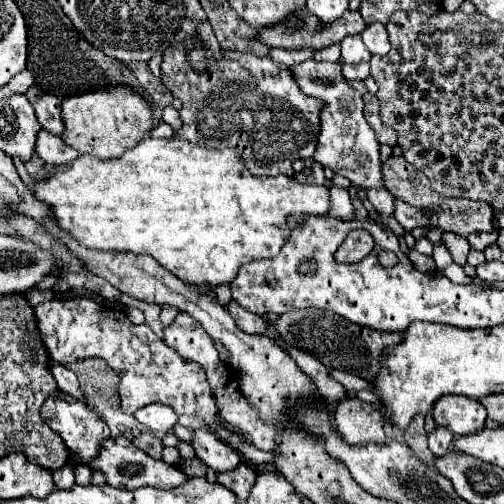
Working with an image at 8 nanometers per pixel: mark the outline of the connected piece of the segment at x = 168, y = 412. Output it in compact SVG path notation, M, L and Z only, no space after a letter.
M153 404L153 406L145 406L141 410L137 410L133 416L139 424L143 424L147 430L151 432L169 432L173 428L173 410L169 406L161 406L161 404Z

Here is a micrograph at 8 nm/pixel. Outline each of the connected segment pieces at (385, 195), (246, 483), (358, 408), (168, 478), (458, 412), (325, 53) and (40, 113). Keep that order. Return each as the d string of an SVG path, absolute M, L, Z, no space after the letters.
M369 188L367 190L367 198L373 204L373 208L381 214L381 216L391 216L395 212L393 206L393 194L389 194L385 188Z
M241 462L241 466L237 466L231 472L219 472L217 482L231 488L237 494L237 498L243 502L249 496L249 490L251 490L251 484L253 484L255 476L257 474L253 472L253 468L249 468L247 464Z
M343 398L333 412L335 426L345 442L349 444L367 444L367 442L385 442L381 412L359 398Z
M123 436L105 438L99 446L99 454L89 462L89 468L103 472L109 486L125 488L125 490L135 490L139 486L173 488L173 486L179 486L181 482L185 482L185 474L177 466L169 466L163 460L155 460L155 458L147 456L143 450L139 450L131 440L127 440Z
M441 396L433 404L433 420L437 426L451 430L457 436L473 434L485 426L487 414L477 400L467 396Z
M339 44L325 46L325 48L317 50L313 58L317 58L317 60L329 60L329 62L333 62L333 60L339 60L339 58L341 58L341 52L339 52L339 48L341 48Z
M32 86L25 93L32 106L35 106L35 116L39 124L55 136L63 136L63 118L61 118L61 100L53 94L47 94Z

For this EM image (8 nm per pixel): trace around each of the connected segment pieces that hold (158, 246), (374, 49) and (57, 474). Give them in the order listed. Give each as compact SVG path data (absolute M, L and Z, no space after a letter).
M173 134L173 138L145 138L141 140L137 146L129 148L123 152L123 156L119 158L109 158L109 160L99 160L95 156L79 156L77 160L73 160L71 164L67 164L65 168L61 168L59 172L55 172L51 178L47 180L39 180L35 184L35 194L37 198L41 198L41 202L49 202L49 206L53 206L53 216L57 218L57 224L63 230L69 230L69 234L73 234L83 246L89 246L93 250L125 250L125 252L133 252L133 254L149 254L153 256L165 270L169 270L171 274L175 274L177 278L189 282L189 284L197 284L197 286L221 286L221 284L231 284L239 272L239 268L243 264L249 264L253 260L263 260L263 258L273 258L279 254L281 246L287 242L289 238L289 226L287 226L287 218L293 216L297 224L303 224L305 216L327 216L329 212L329 188L323 184L307 184L307 182L299 182L295 178L289 178L285 174L279 176L251 176L249 170L245 168L243 160L239 158L239 154L233 148L225 148L225 150L211 150L199 144L191 144L185 138L179 138L177 134Z
M369 24L363 32L363 42L371 54L385 56L389 52L389 36L383 24Z
M65 464L61 470L55 470L53 472L53 482L55 482L55 488L63 488L63 490L67 490L69 486L73 486L75 484L73 466Z

